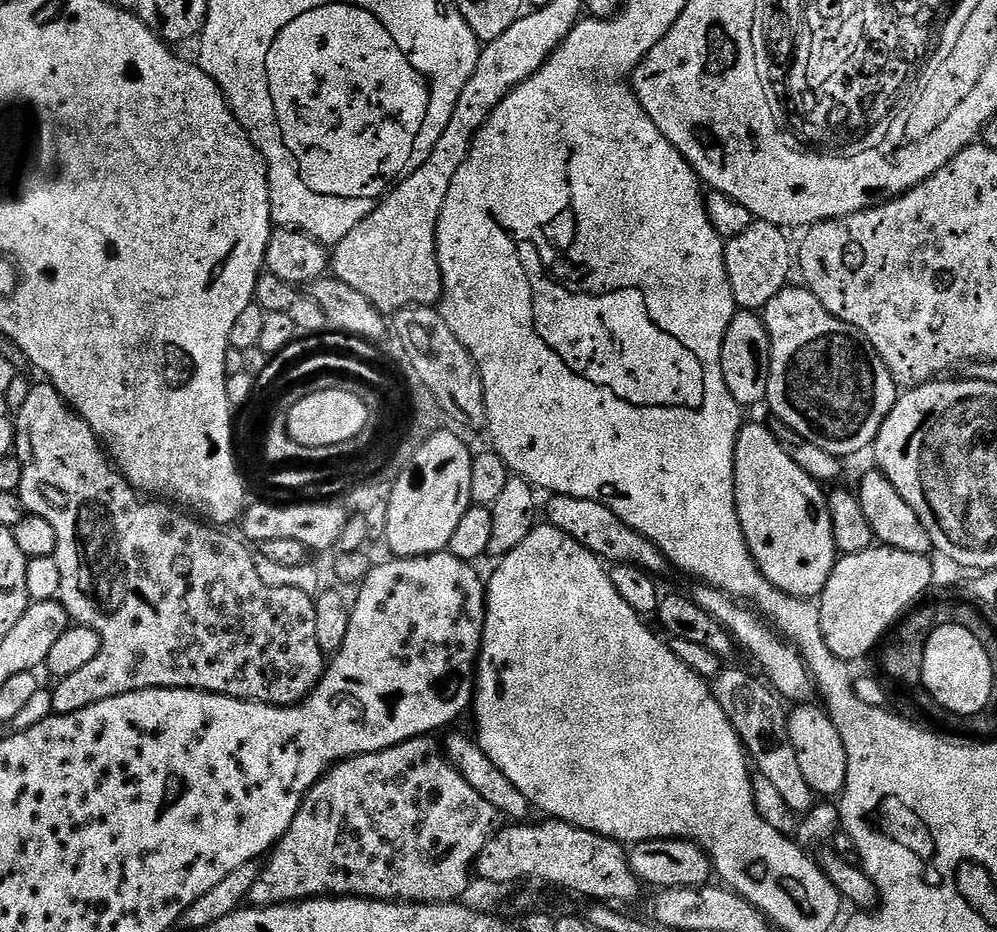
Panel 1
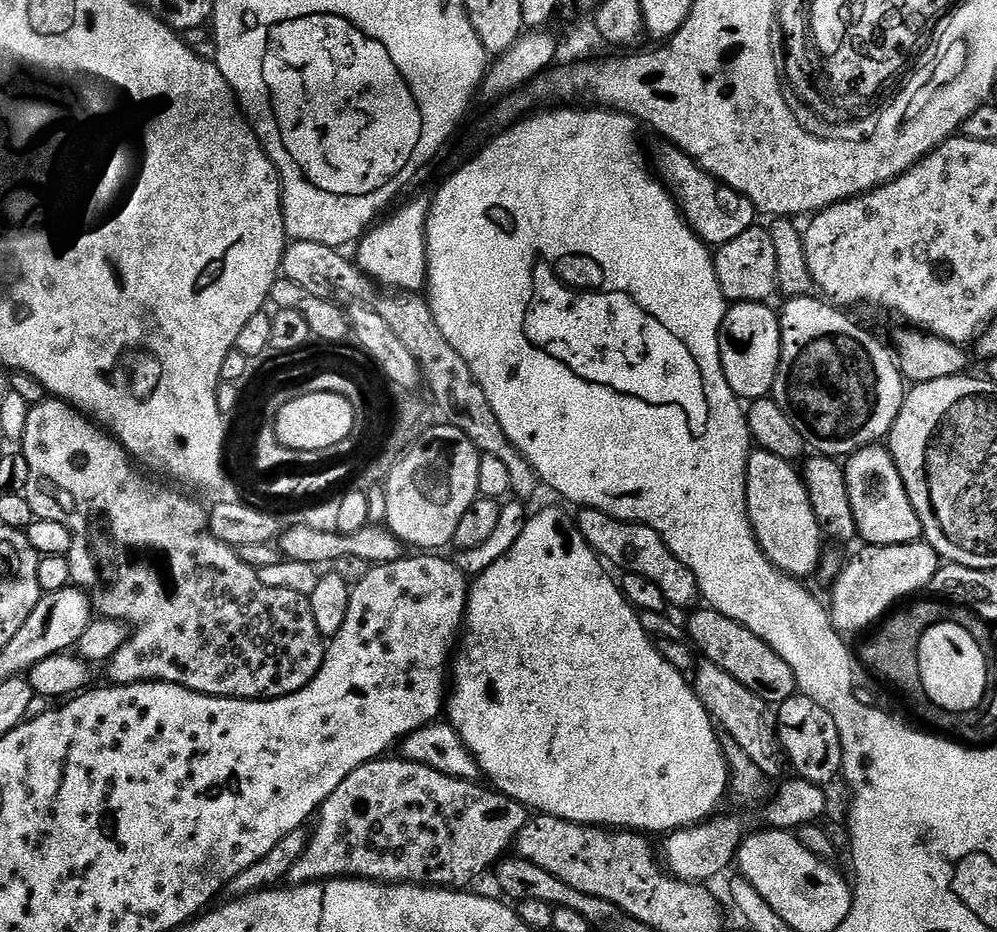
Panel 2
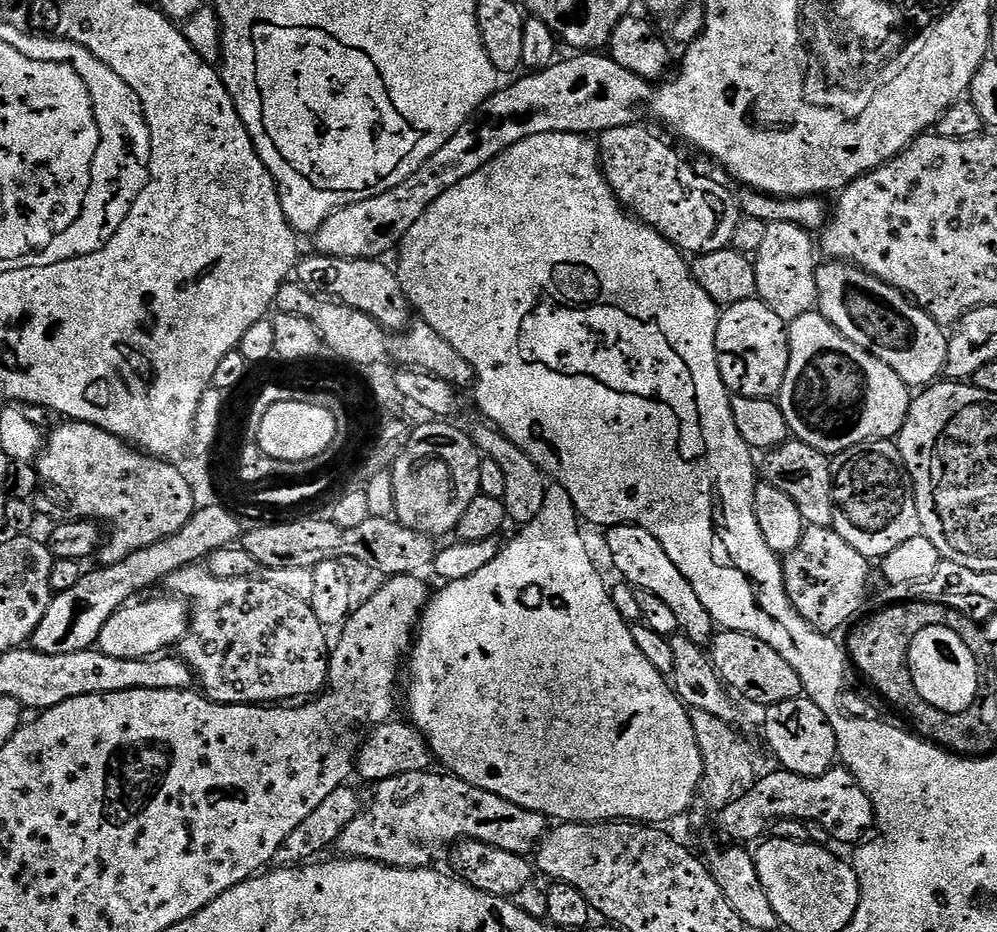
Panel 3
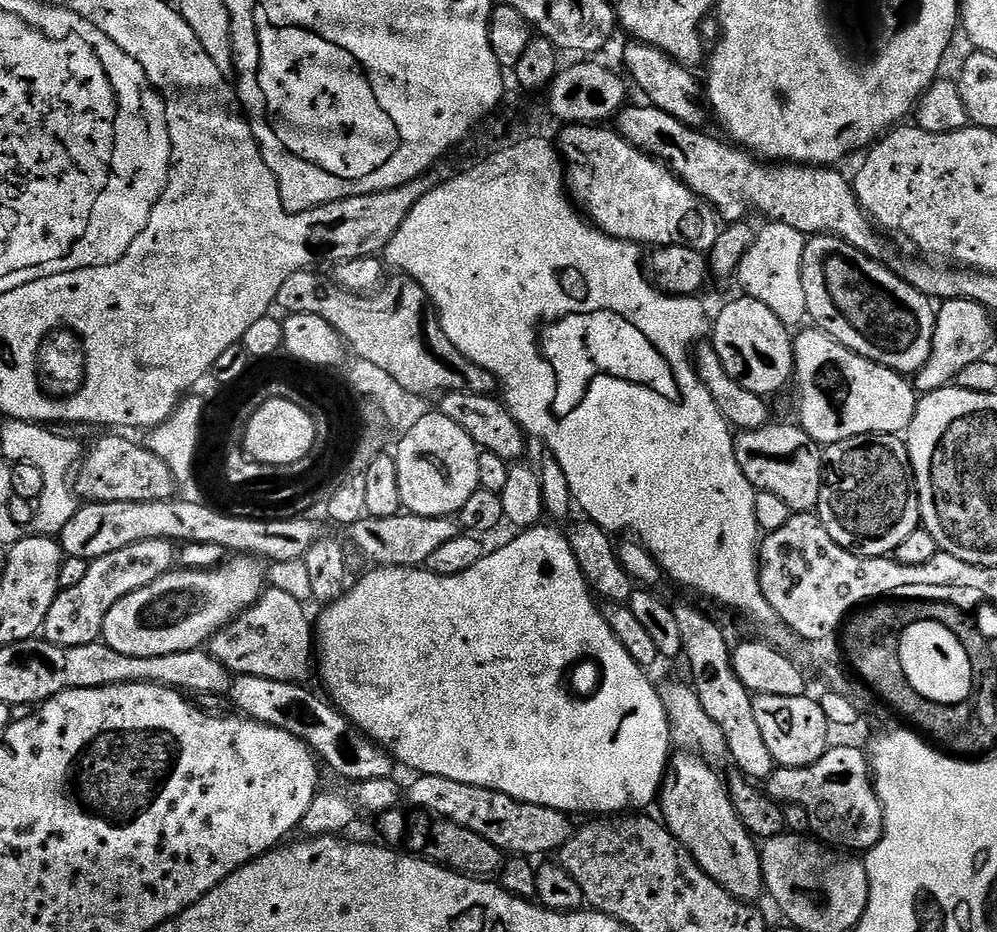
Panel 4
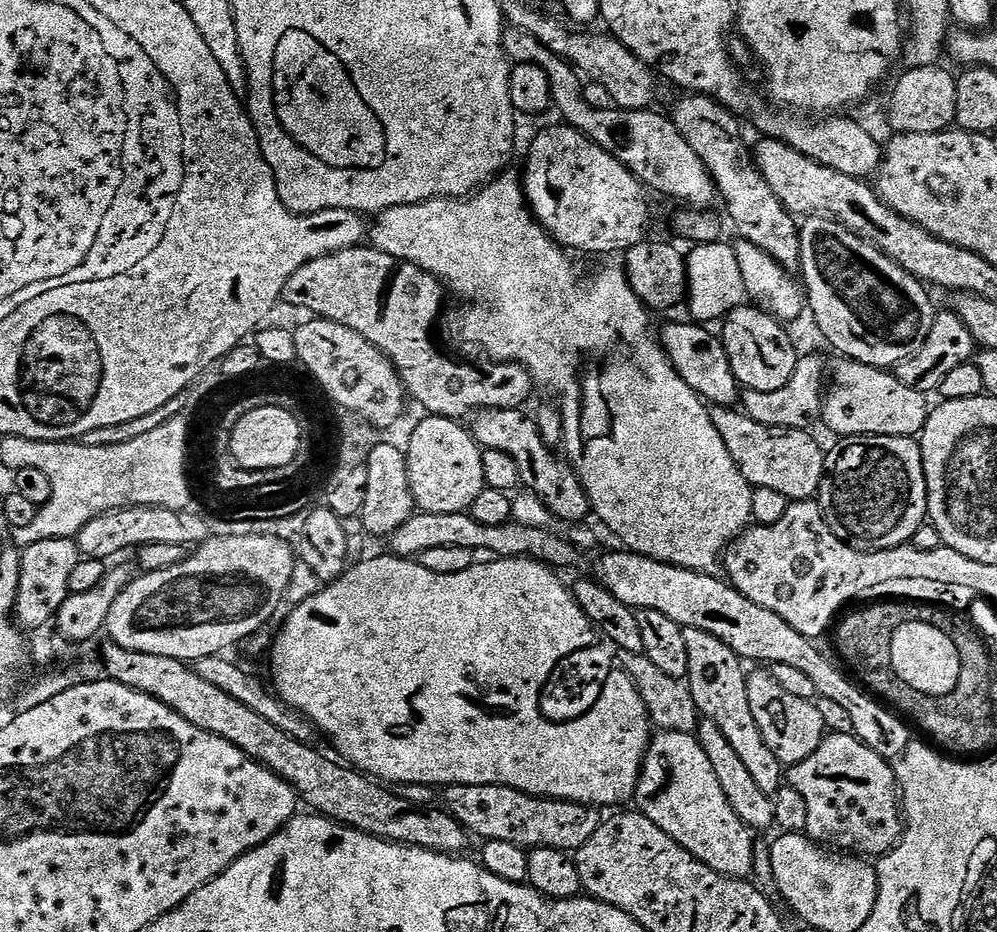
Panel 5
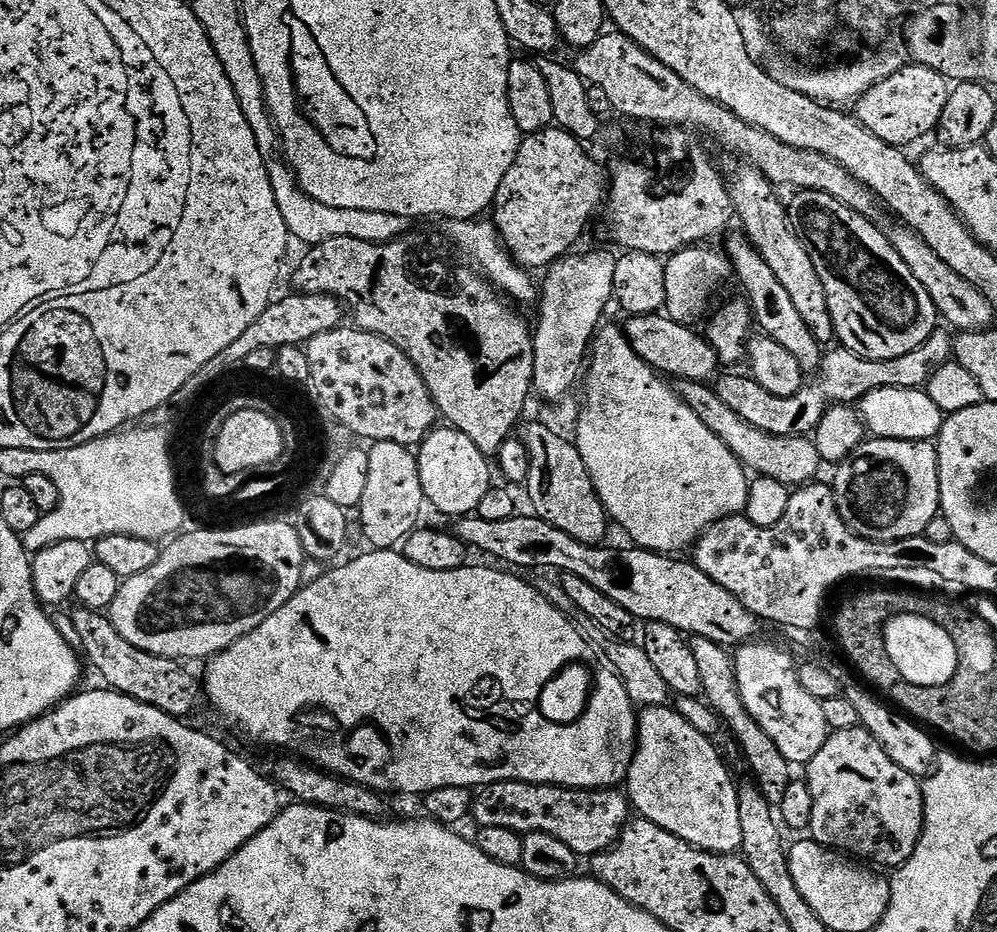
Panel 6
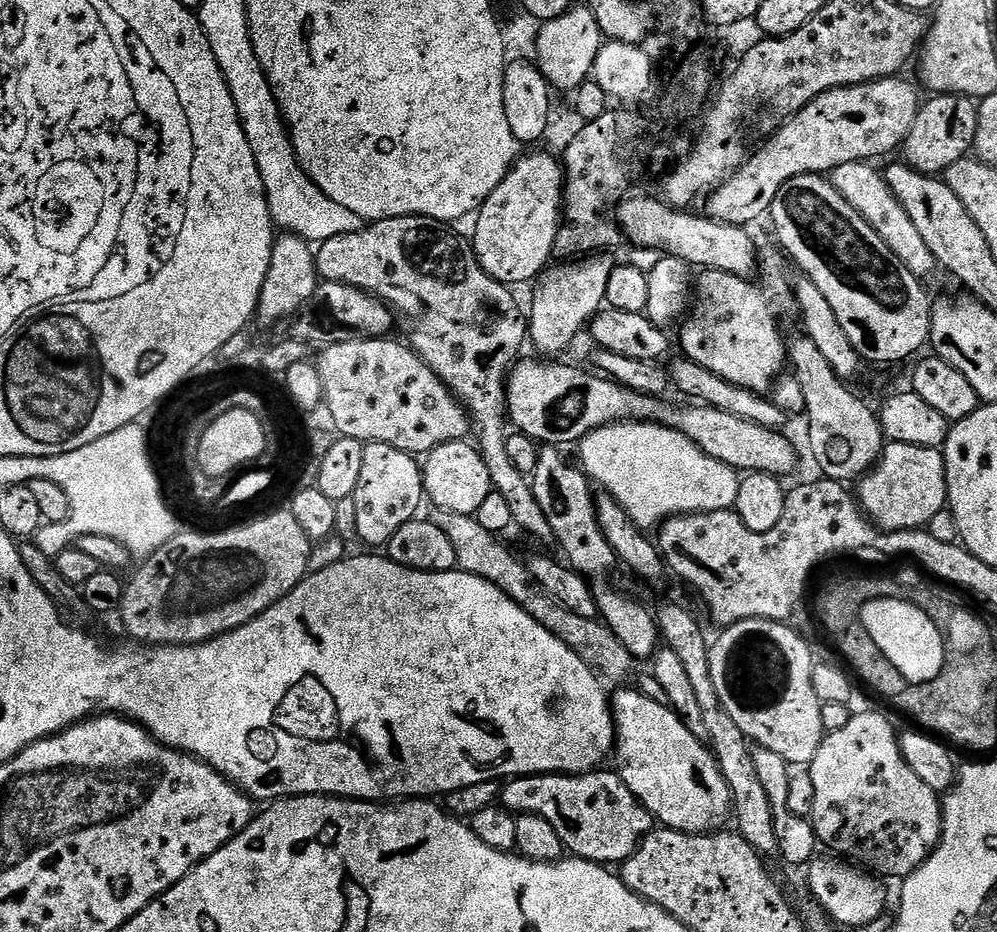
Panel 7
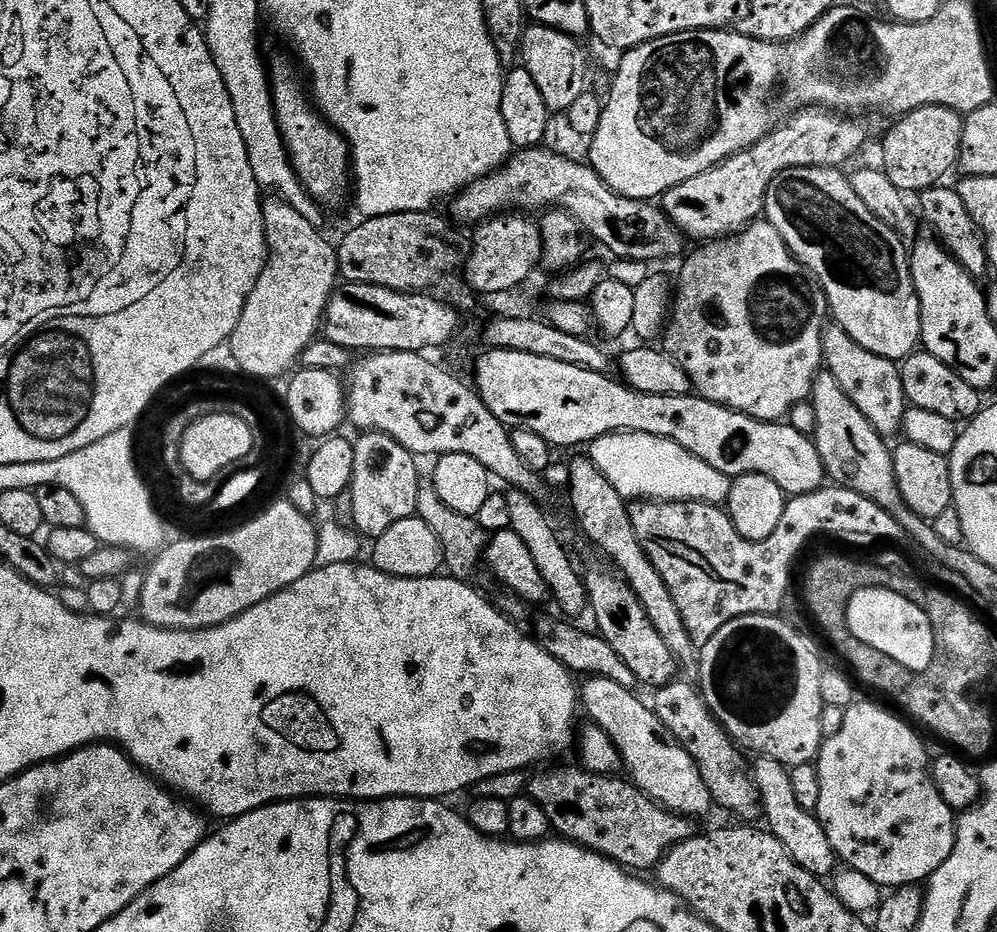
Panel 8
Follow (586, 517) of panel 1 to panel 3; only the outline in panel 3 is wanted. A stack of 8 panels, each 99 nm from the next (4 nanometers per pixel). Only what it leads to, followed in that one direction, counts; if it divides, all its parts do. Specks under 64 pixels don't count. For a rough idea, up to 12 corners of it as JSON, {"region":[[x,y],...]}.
{"region":[[637,524],[607,532],[612,564],[676,611],[689,636],[714,623],[662,542]]}

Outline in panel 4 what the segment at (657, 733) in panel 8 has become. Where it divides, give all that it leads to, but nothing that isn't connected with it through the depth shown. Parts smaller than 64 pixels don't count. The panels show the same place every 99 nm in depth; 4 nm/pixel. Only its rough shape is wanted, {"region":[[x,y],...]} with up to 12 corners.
{"region":[[671,757],[664,827],[734,899],[766,892],[762,852],[727,783]]}

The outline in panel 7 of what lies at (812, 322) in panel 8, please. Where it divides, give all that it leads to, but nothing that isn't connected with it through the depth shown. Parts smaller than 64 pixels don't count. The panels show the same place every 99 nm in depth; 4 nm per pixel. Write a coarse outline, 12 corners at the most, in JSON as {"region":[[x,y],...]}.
{"region":[[783,251],[764,288],[705,271],[680,348],[698,366],[768,394],[789,363],[776,300]]}

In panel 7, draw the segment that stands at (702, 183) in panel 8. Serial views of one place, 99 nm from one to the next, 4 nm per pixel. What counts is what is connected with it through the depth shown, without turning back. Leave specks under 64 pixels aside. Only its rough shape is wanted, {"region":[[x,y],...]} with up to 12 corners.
{"region":[[832,87],[705,203],[752,226],[778,190],[903,145],[921,89]]}

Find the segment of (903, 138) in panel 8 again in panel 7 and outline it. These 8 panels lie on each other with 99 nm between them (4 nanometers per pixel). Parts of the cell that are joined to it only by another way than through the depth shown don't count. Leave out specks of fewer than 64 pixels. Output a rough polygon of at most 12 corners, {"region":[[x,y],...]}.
{"region":[[933,95],[902,145],[927,176],[973,151],[971,96]]}

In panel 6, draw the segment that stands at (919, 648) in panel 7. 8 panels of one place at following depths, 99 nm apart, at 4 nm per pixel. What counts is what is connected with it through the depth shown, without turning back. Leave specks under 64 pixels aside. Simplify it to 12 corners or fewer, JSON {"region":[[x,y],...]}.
{"region":[[914,614],[884,625],[905,684],[952,681],[958,650],[943,624]]}

